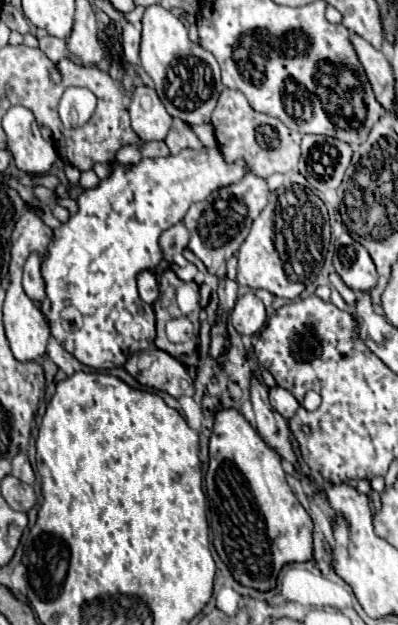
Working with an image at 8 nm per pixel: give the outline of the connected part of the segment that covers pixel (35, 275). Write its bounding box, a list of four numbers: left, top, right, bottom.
[22,254,46,302]

